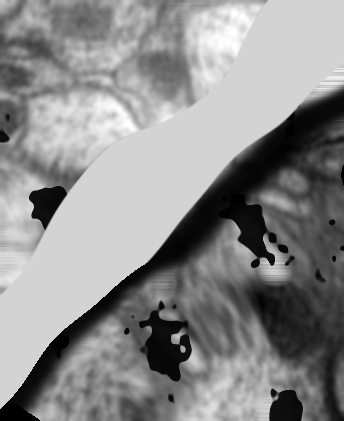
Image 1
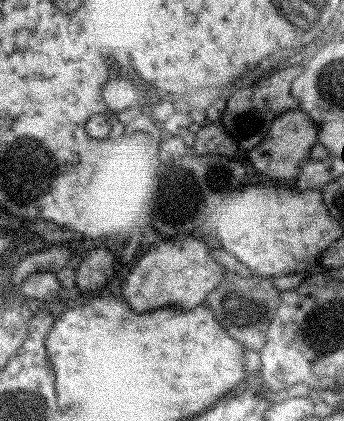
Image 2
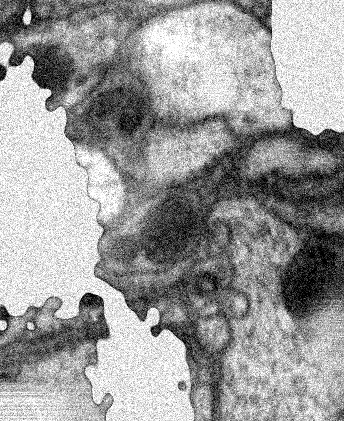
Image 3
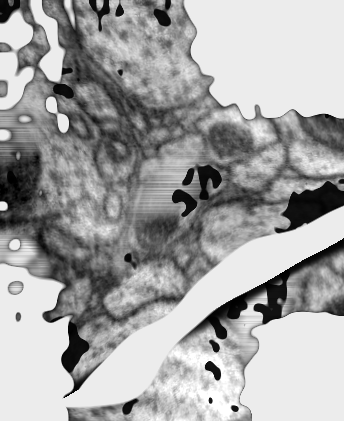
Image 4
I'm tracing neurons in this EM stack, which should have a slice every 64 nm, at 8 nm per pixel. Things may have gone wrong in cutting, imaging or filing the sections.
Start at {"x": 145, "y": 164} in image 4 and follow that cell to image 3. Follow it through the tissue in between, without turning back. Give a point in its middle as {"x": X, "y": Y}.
{"x": 170, "y": 277}

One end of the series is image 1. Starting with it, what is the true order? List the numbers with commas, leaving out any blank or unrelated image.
1, 2, 3, 4

